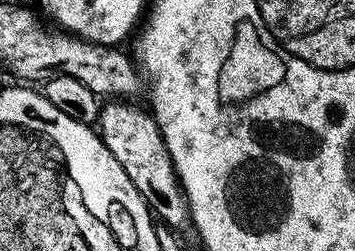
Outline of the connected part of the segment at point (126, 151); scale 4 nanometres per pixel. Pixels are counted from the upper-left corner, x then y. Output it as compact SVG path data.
M123 100L106 103L99 117L101 141L107 146L107 150L111 150L115 162L123 166L127 178L131 178L135 190L139 190L141 197L155 213L156 219L173 230L188 229L191 224L189 203L181 188L177 171L173 168L171 154L163 142L163 134L152 115L144 107L141 109L136 108L137 106L136 103Z

